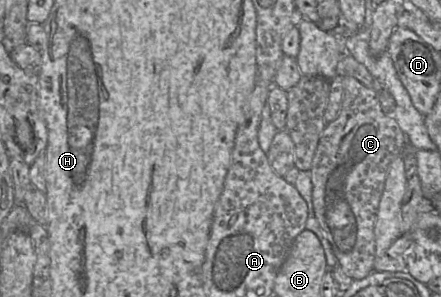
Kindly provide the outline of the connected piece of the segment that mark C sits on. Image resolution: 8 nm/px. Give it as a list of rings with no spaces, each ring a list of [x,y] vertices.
[[[340,76],[340,77],[344,89],[342,107],[338,117],[332,122],[326,124],[324,130],[322,131],[315,151],[315,155],[313,157],[312,167],[310,169],[311,181],[313,185],[312,205],[315,218],[317,219],[324,233],[325,238],[329,241],[333,253],[338,260],[338,266],[343,270],[343,272],[347,276],[351,277],[353,280],[359,280],[369,275],[374,268],[373,265],[376,260],[374,226],[377,218],[377,211],[381,200],[381,196],[384,191],[389,166],[396,158],[402,155],[403,148],[406,146],[406,135],[401,130],[397,122],[393,118],[388,117],[383,112],[378,97],[378,92],[376,90],[364,87],[353,77],[350,76]]]

